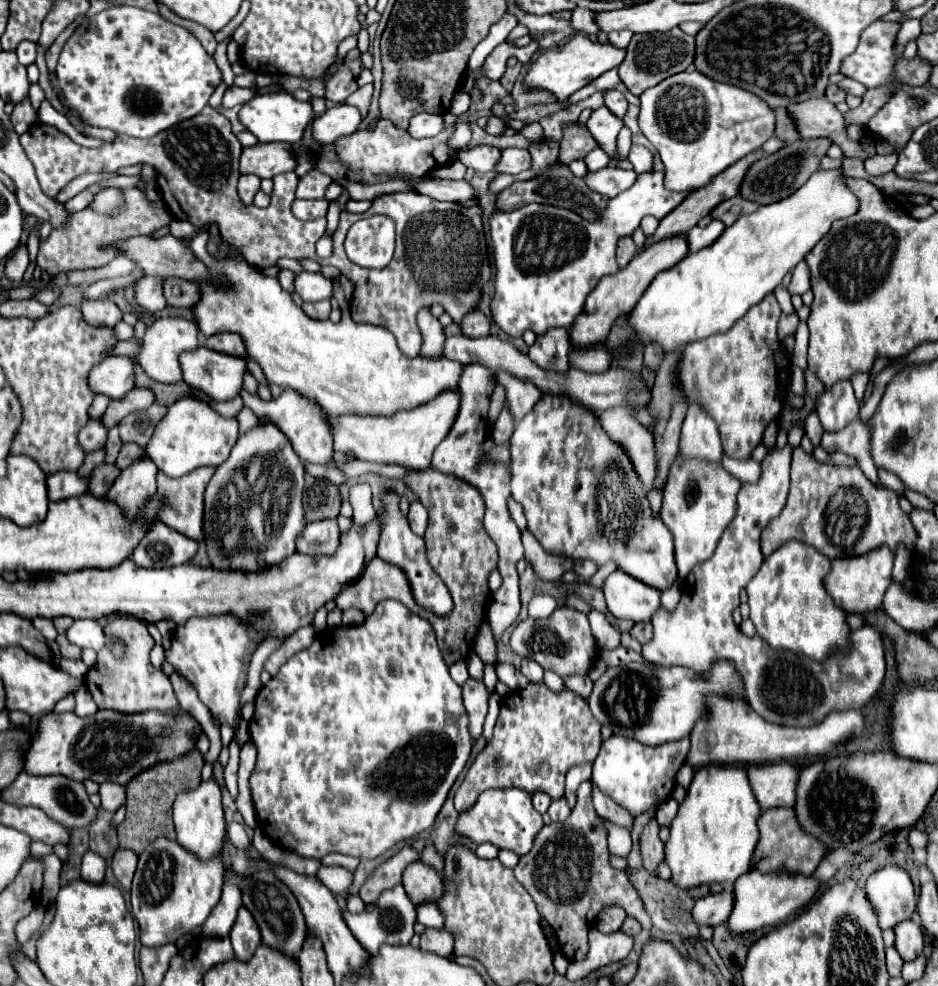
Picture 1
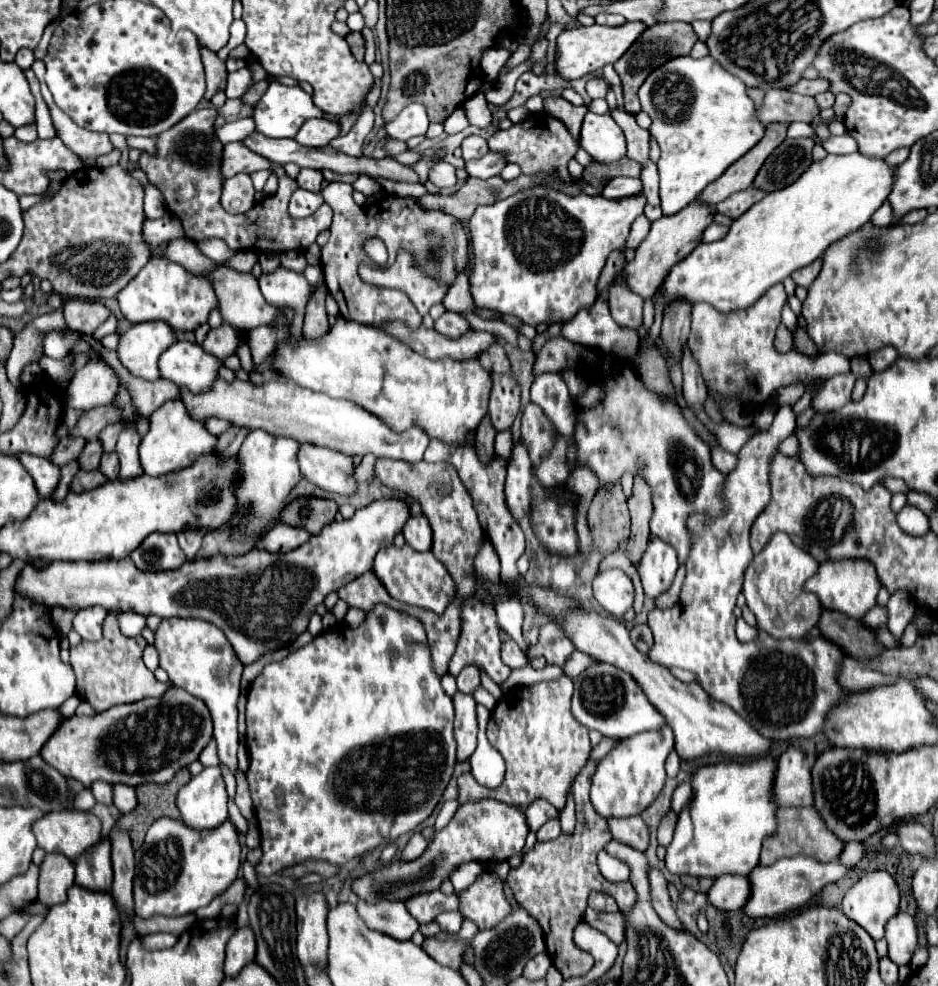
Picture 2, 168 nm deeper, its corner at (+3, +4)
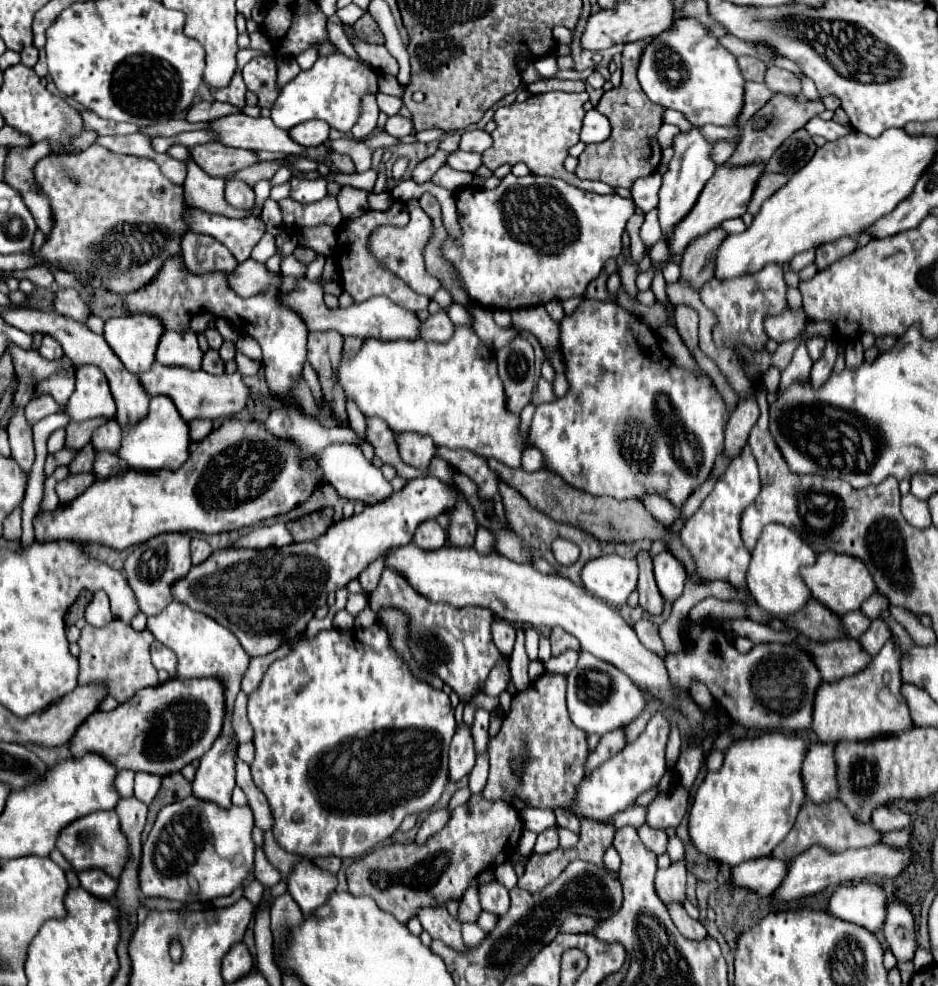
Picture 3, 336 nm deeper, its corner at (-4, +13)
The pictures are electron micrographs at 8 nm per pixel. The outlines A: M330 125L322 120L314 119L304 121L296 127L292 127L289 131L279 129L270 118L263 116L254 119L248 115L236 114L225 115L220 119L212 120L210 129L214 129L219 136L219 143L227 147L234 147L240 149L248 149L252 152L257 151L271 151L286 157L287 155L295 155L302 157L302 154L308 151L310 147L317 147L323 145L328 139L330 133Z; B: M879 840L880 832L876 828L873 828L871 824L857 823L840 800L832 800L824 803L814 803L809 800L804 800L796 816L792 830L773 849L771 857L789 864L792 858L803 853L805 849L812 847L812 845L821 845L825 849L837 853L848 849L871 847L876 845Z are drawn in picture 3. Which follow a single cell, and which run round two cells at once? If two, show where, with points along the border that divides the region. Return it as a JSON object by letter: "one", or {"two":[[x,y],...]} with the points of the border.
{"A":{"two":[[289,131],[289,134],[296,141],[308,147]]},"B":"one"}

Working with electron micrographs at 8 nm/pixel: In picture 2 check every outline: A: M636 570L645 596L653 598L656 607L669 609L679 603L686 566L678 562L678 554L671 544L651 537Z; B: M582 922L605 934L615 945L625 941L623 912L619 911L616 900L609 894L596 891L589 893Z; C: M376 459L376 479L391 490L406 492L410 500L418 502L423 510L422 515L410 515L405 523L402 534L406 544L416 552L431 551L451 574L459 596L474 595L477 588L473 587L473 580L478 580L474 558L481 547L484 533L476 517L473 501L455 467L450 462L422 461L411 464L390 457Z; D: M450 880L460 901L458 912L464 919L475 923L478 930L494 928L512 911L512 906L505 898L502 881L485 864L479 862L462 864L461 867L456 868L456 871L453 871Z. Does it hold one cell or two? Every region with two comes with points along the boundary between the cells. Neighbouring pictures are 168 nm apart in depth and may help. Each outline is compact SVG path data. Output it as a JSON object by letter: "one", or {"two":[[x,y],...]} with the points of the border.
{"A":{"two":[[680,564],[669,587],[654,599]]},"B":{"two":[[588,907],[602,911],[619,911]]},"C":{"two":[[422,515],[426,517],[432,533],[430,550]]},"D":{"two":[[488,869],[472,883],[457,894]]}}

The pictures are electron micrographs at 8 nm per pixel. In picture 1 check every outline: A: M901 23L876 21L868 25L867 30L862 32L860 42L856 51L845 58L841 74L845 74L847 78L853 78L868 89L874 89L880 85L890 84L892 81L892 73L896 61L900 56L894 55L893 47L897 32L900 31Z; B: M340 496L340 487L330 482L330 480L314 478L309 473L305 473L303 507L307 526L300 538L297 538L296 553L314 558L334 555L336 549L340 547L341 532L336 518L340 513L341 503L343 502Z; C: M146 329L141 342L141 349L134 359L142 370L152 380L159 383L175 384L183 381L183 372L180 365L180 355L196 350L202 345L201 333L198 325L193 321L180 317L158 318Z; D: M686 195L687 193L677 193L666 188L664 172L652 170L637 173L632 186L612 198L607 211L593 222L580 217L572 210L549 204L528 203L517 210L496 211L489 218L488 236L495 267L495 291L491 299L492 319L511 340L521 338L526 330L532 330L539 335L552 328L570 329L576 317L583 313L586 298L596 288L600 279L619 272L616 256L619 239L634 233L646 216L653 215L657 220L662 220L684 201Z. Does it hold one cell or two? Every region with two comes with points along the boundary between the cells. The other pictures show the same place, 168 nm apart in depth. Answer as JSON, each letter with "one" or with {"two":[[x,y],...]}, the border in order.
{"A":"one","B":{"two":[[335,518],[325,517],[307,523]]},"C":"one","D":"one"}

